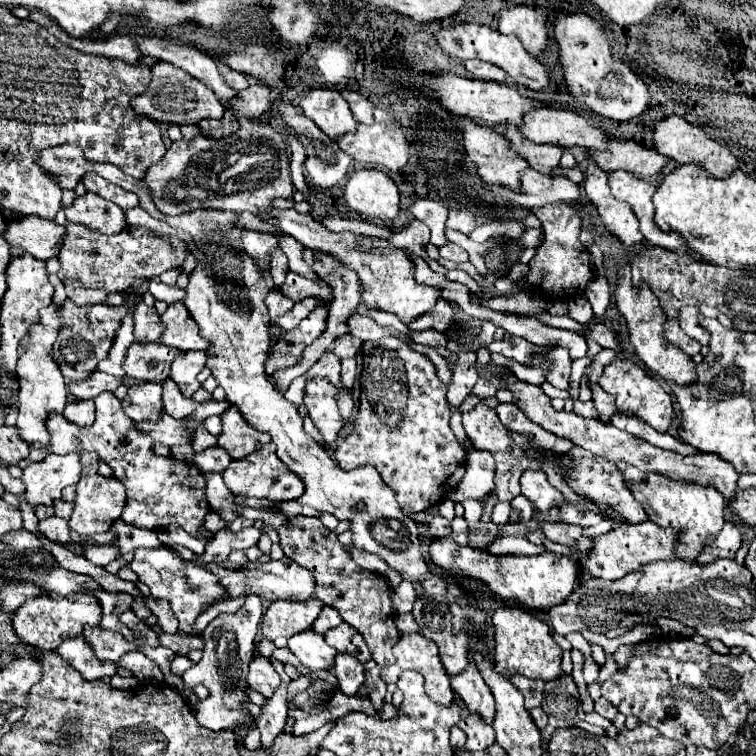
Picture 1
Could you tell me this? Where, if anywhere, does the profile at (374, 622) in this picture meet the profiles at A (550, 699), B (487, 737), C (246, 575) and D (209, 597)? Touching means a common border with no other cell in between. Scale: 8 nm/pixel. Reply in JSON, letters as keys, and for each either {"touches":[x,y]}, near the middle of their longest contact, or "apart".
{"A":"apart","B":"apart","C":{"touches":[305,569]},"D":"apart"}

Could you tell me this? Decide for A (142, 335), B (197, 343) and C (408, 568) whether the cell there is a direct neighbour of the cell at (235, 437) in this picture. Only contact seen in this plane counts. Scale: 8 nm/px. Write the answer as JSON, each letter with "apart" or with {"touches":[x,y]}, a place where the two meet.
{"A":"apart","B":"apart","C":{"touches":[249,424]}}

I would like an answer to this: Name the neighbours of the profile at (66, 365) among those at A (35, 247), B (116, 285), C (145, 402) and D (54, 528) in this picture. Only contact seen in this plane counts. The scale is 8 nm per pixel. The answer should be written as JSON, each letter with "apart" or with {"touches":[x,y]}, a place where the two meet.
{"A":"apart","B":{"touches":[84,305]},"C":"apart","D":"apart"}

